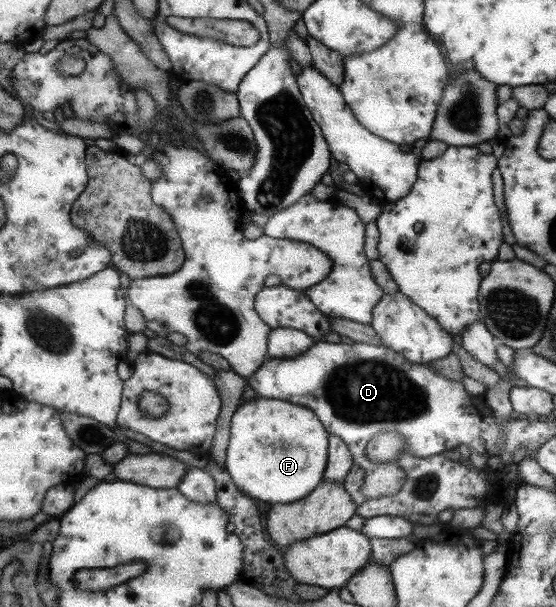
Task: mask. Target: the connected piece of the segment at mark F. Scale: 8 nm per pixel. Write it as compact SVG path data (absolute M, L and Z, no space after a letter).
M255 396L241 402L231 418L231 431L228 440L224 467L232 476L237 488L251 499L257 498L269 504L289 504L303 499L314 490L324 478L325 456L328 456L328 431L320 420L307 408L289 404L289 401L259 398Z

